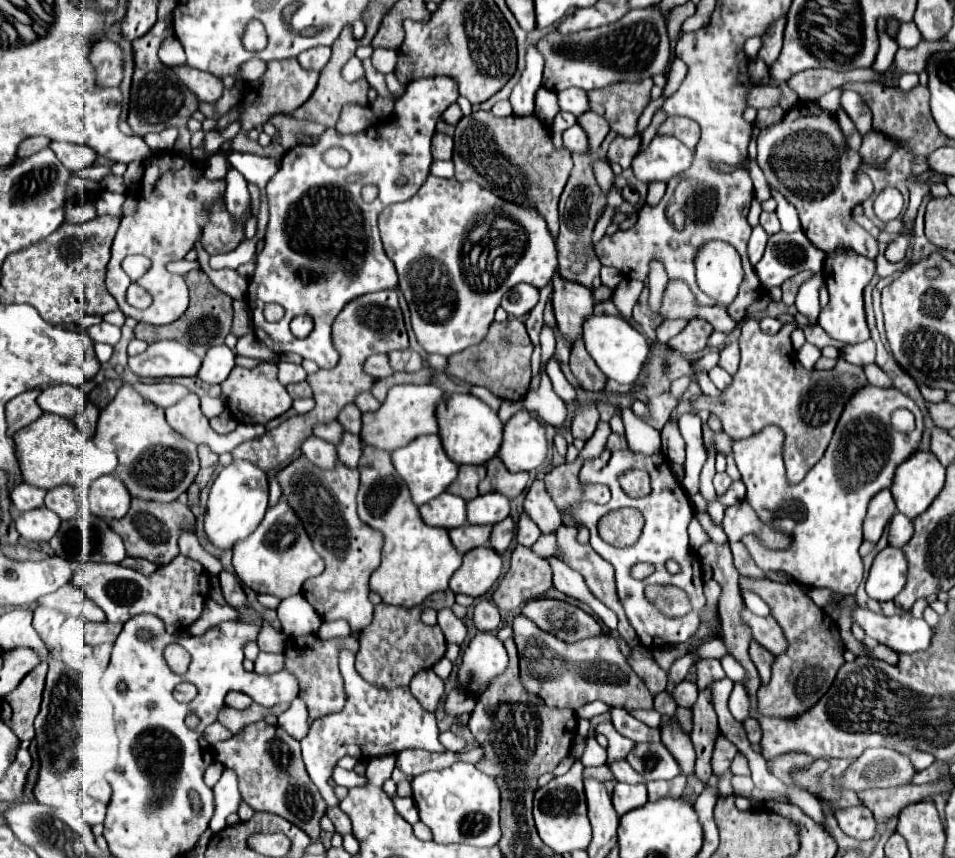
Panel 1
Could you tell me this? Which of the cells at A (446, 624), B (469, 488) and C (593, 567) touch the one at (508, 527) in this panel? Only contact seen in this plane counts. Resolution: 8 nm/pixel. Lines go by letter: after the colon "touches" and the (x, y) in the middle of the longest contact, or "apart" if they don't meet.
A: apart
B: apart
C: apart

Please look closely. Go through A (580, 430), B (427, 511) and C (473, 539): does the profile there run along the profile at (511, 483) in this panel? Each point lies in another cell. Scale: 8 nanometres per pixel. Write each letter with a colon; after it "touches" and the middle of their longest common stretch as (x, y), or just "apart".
A: apart
B: apart
C: apart

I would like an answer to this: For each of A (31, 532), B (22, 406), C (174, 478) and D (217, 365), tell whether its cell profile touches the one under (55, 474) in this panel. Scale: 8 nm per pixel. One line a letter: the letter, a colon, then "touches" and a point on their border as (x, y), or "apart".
A: apart
B: touches (28, 424)
C: touches (106, 450)
D: apart

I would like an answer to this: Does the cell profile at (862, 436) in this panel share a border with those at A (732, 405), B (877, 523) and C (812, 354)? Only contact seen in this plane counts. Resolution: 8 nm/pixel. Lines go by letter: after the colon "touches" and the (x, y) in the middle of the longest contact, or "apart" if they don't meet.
A: touches (782, 440)
B: touches (867, 507)
C: apart

